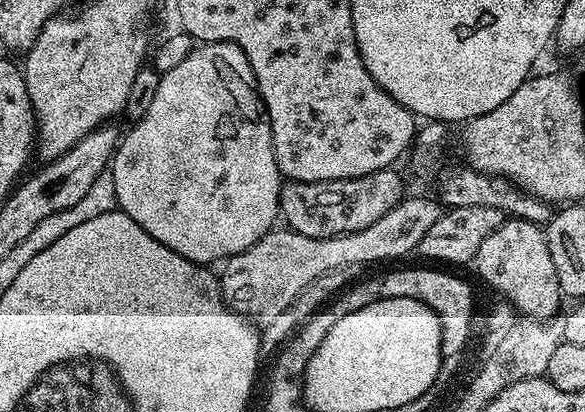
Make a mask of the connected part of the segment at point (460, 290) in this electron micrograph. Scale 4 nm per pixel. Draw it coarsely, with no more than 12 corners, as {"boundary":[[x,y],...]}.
{"boundary":[[401,268],[382,293],[411,294],[442,325],[441,362],[458,372],[474,293],[446,269]]}

